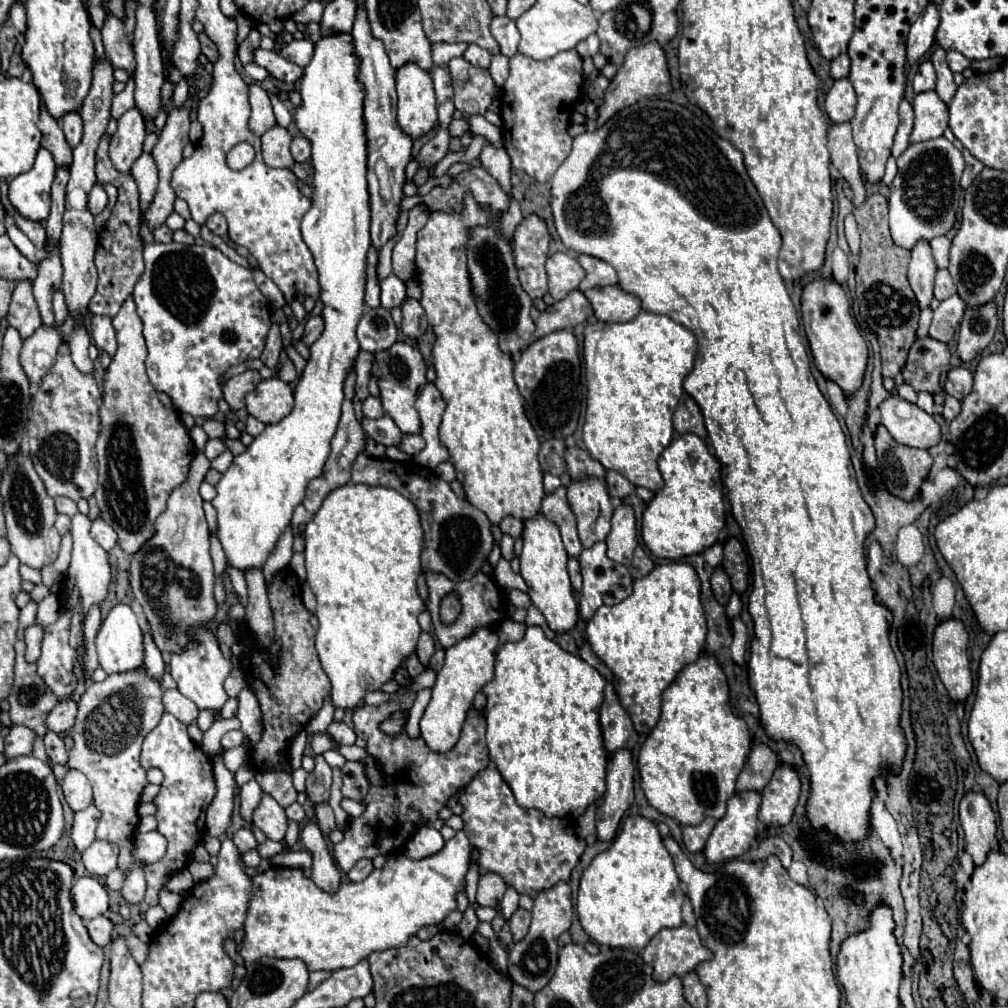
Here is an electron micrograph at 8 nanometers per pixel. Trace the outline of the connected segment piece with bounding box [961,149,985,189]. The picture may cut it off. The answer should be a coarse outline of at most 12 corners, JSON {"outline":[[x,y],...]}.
{"outline":[[963,149],[967,167],[961,177],[961,187],[967,189],[985,165]]}

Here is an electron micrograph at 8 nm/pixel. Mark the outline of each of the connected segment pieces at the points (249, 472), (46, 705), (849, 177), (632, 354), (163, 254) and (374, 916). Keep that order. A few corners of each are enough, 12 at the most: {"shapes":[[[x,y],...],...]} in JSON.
{"shapes":[[[351,33],[299,85],[301,221],[323,333],[295,407],[215,485],[227,563],[263,567],[319,477],[359,353],[365,89]],[[15,661],[7,697],[11,723],[45,735],[45,717],[57,705],[35,673],[35,663]],[[851,125],[829,129],[833,167],[853,189],[853,205],[865,201]],[[587,325],[583,443],[651,491],[697,339]],[[147,241],[133,301],[147,375],[213,417],[271,327],[253,273]],[[463,831],[317,889],[251,877],[239,955],[353,967],[457,909]]]}

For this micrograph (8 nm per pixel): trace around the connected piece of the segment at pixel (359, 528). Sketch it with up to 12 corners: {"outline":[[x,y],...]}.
{"outline":[[347,483],[305,527],[337,709],[415,651],[423,529]]}

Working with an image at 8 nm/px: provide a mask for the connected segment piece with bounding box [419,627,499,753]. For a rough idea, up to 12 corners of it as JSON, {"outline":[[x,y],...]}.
{"outline":[[495,631],[445,651],[421,737],[447,753],[473,697],[493,679]]}

